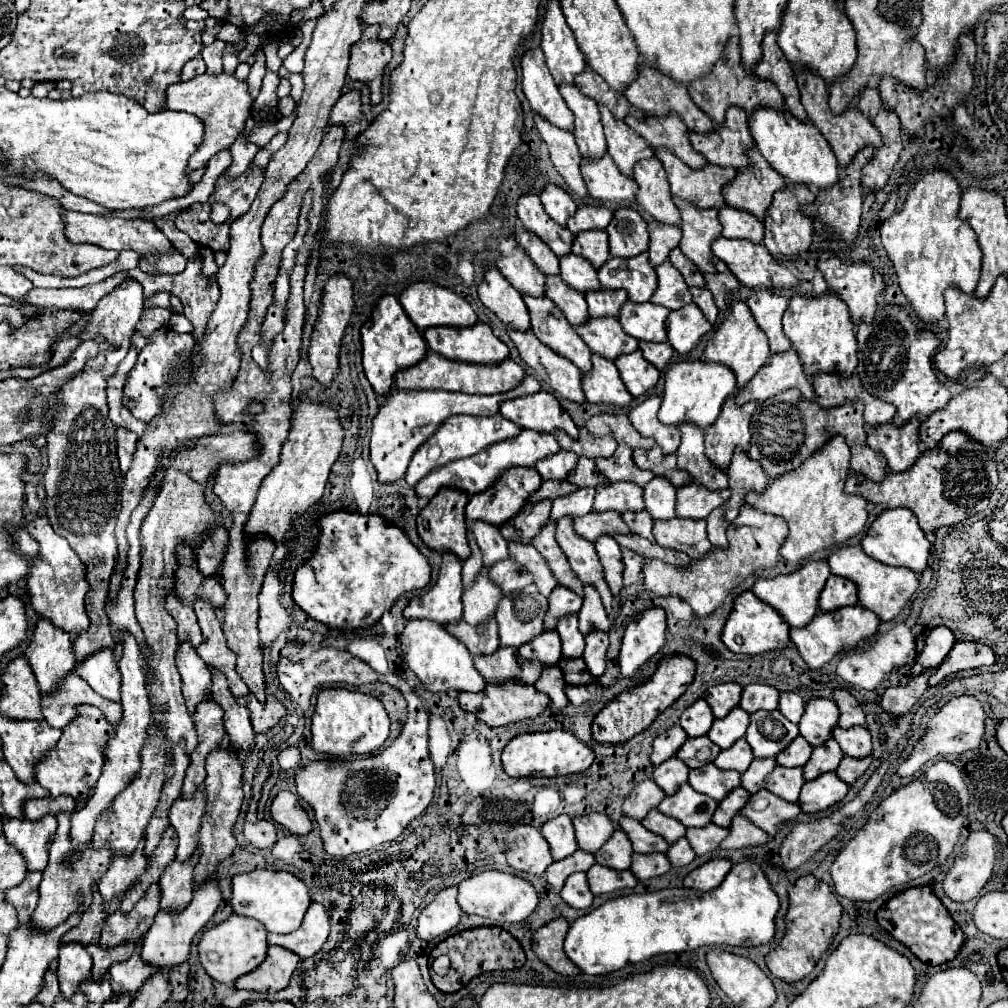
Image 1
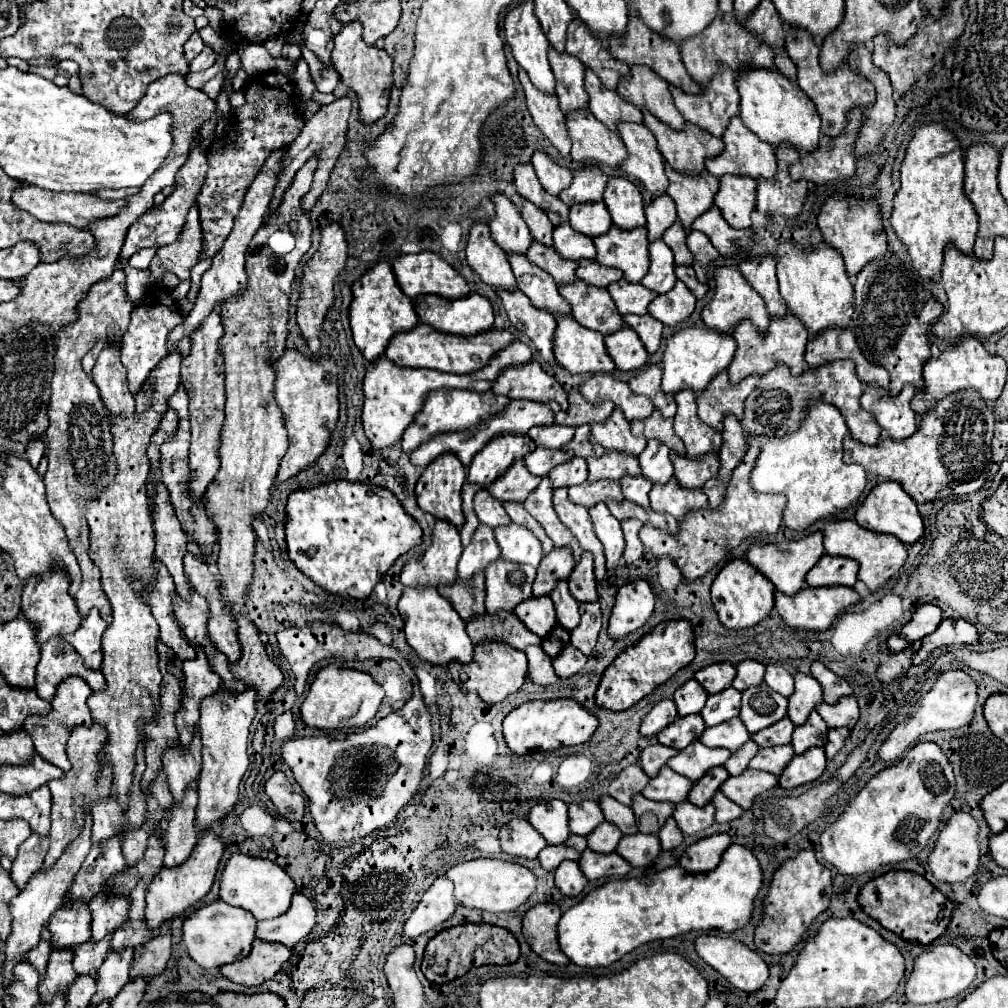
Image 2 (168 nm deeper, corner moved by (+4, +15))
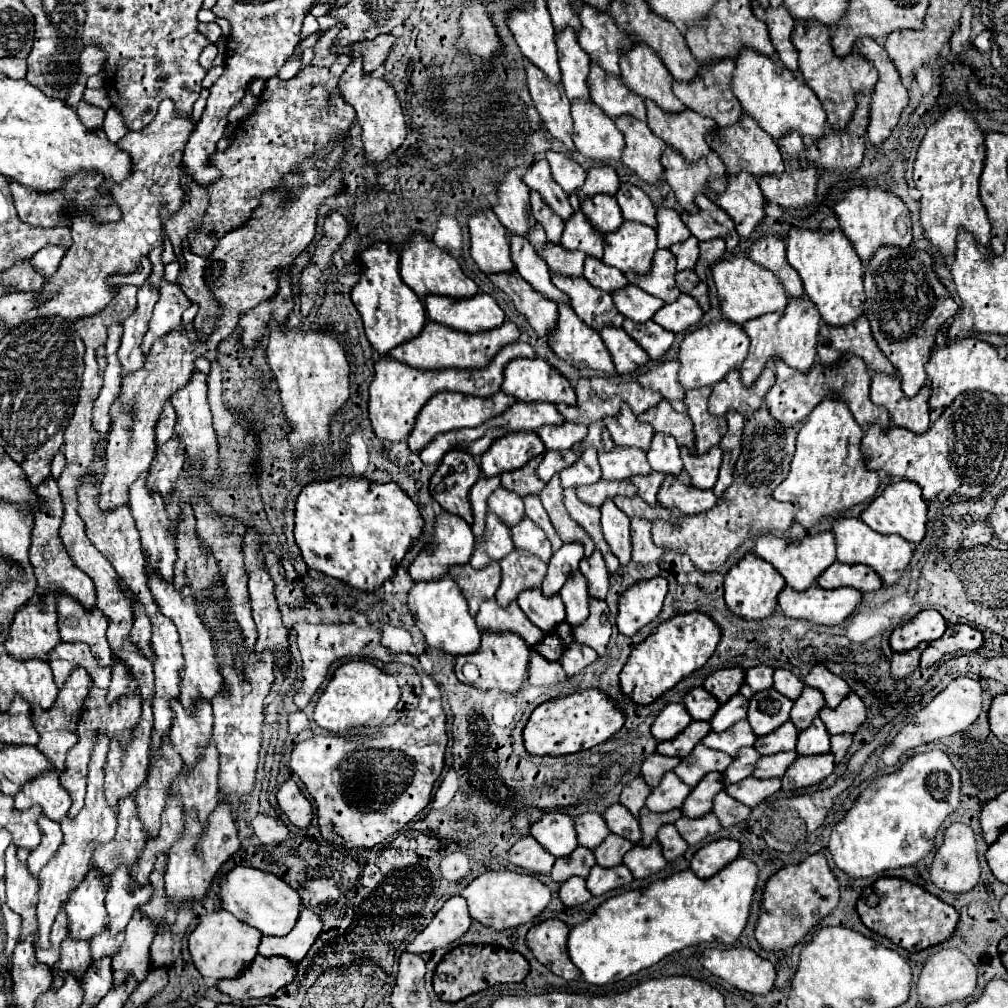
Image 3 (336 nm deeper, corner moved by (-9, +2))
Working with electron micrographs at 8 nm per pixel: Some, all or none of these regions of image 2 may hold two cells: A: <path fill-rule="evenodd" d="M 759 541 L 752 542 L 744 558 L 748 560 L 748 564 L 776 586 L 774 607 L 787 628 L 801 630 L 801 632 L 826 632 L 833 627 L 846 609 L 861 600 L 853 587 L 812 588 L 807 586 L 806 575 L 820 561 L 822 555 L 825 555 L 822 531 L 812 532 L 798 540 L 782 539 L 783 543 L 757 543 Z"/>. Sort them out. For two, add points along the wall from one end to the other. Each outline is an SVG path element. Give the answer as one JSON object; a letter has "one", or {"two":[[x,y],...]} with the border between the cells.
{"A":{"two":[[806,586],[793,596],[777,590]]}}

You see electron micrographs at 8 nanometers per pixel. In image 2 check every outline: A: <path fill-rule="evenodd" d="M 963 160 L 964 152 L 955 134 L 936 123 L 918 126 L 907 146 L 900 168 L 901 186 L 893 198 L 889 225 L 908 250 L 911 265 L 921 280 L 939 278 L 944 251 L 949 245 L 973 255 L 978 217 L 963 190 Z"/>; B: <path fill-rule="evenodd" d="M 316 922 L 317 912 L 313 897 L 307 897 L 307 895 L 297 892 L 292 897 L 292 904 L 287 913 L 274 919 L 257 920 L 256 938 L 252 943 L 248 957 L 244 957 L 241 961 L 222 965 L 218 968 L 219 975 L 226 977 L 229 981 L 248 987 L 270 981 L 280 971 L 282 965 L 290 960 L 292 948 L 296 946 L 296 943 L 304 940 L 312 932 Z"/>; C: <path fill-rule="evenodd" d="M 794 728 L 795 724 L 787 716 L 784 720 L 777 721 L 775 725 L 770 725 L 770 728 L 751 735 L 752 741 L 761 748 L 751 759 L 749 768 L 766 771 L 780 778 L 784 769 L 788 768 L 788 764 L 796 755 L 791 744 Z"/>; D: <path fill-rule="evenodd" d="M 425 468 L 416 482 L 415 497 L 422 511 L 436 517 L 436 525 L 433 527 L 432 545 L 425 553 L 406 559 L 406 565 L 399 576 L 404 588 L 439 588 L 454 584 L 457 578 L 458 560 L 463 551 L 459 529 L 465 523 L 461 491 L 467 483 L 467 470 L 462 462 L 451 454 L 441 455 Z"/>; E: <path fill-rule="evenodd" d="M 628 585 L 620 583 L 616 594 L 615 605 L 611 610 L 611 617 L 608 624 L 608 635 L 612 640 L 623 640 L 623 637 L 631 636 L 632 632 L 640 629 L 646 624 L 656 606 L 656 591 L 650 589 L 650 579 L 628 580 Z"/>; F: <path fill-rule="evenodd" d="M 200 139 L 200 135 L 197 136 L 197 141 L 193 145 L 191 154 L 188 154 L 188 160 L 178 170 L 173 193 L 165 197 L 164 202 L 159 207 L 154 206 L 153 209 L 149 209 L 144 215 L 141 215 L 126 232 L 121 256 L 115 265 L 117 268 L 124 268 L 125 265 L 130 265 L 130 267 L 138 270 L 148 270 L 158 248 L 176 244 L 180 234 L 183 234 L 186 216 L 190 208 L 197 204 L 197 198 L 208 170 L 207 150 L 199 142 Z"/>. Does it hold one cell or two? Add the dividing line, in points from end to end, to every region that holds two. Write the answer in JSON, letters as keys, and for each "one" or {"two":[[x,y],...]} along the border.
{"A":"one","B":{"two":[[256,938],[282,942],[291,948]]},"C":{"two":[[790,744],[775,746],[761,748]]},"D":{"two":[[436,520],[446,520],[458,530]]},"E":"one","F":{"two":[[157,249],[153,247],[141,248],[124,261],[119,260]]}}

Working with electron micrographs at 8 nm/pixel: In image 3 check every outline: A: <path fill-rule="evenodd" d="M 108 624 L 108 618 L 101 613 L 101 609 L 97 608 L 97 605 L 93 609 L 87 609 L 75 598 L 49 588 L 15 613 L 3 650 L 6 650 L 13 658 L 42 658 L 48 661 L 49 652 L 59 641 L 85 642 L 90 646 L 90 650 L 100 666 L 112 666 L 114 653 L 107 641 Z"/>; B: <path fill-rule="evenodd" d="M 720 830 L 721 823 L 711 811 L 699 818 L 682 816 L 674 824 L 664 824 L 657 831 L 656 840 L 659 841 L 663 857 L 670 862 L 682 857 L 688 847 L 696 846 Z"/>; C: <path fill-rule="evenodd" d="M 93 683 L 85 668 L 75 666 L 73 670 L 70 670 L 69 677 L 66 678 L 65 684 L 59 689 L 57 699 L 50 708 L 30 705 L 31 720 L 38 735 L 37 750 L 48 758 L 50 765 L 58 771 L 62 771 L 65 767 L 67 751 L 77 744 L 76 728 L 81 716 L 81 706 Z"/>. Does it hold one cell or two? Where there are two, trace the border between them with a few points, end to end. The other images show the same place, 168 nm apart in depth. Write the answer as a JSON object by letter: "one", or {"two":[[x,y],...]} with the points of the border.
{"A":{"two":[[57,592],[55,611],[56,626],[60,640]]},"B":{"two":[[674,824],[678,834],[688,846]]},"C":"one"}

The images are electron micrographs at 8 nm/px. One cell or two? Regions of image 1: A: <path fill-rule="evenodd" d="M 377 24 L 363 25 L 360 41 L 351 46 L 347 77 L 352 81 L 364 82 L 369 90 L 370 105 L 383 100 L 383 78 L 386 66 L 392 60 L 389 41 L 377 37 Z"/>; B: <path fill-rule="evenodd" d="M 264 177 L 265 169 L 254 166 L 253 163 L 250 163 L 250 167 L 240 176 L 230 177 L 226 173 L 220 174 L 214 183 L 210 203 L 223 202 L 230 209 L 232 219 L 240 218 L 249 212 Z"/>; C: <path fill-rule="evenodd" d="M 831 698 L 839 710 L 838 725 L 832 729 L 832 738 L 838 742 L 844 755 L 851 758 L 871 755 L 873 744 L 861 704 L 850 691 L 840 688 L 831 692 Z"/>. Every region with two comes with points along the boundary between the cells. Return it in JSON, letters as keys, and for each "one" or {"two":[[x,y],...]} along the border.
{"A":"one","B":"one","C":{"two":[[837,726],[840,725],[845,728],[853,726],[866,727]]}}

